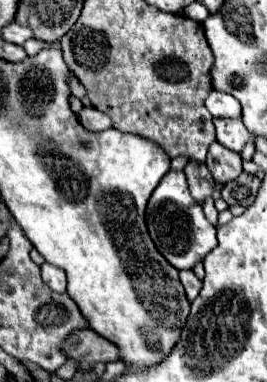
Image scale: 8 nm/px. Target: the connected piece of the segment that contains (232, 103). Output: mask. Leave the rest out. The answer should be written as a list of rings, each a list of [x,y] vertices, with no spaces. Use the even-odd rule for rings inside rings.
[[[212,90],[210,96],[206,98],[206,108],[210,110],[212,116],[216,118],[240,118],[240,102],[224,92]]]

